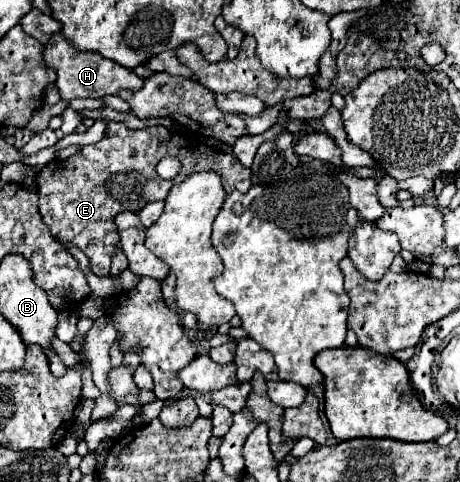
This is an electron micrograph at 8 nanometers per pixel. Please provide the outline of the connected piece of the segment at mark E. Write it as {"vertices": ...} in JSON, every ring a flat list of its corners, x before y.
{"vertices":[[108,122,106,134,98,144,84,146,78,154,66,158,64,162,56,158,36,174,38,208,44,224,58,242,78,246,88,256,92,272,96,276,108,276,110,256,120,240,114,226,114,216,126,210,138,212,148,202,166,198,168,190,174,186,174,180,160,178,156,174,156,164,164,156,172,154,182,164,182,172,180,176,176,176,176,182,182,182,188,174,194,172,214,170,222,178,226,194,230,194,232,190,246,192,252,186,250,170,244,168,234,154,188,142,180,134,164,126,130,130,120,122]]}

